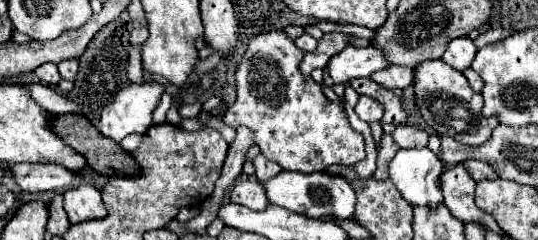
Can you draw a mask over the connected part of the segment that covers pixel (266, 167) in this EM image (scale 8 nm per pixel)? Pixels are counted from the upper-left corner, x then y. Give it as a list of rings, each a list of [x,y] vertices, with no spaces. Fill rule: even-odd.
[[[262,154],[255,157],[253,165],[255,167],[255,175],[260,182],[268,180],[283,170],[276,162],[266,160]]]

